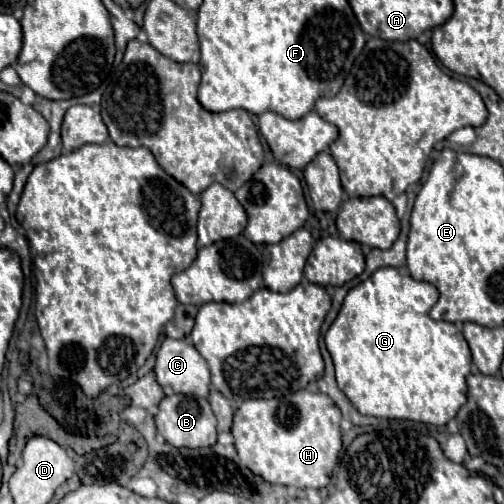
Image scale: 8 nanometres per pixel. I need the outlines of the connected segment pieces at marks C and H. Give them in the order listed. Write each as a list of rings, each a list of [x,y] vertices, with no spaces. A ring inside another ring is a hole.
[[[166,339],[158,349],[154,373],[158,383],[170,387],[174,393],[208,397],[208,363],[196,353],[196,347],[190,341]]]
[[[300,389],[282,399],[242,401],[234,415],[232,435],[240,459],[254,475],[276,485],[322,489],[342,449],[340,421],[342,413],[328,395]]]

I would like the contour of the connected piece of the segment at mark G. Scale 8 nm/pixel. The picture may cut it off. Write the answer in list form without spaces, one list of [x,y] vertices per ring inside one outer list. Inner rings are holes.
[[[382,267],[364,283],[350,289],[344,305],[324,335],[326,347],[336,367],[336,381],[342,393],[362,415],[384,419],[408,419],[430,425],[446,425],[468,401],[466,377],[472,367],[472,353],[454,323],[430,319],[430,309],[438,301],[438,289],[430,283],[416,281],[394,267]]]

